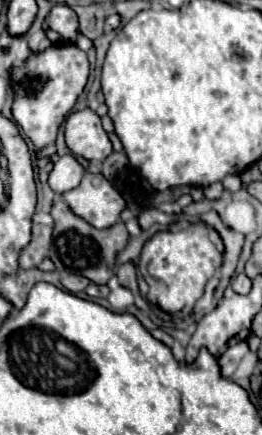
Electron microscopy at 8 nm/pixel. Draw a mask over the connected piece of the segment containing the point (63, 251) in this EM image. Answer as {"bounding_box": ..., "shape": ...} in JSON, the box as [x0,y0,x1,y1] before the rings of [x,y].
{"bounding_box":[51,200,129,284],"shape":[[[55,200],[51,206],[51,216],[55,218],[55,230],[53,230],[53,244],[57,250],[55,268],[59,274],[81,274],[89,278],[93,284],[107,284],[111,276],[115,276],[117,270],[117,254],[127,246],[129,232],[125,228],[125,222],[119,222],[107,230],[97,230],[89,226],[85,220],[77,218],[69,206],[63,200]]]}

